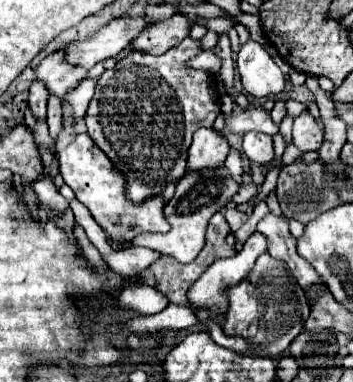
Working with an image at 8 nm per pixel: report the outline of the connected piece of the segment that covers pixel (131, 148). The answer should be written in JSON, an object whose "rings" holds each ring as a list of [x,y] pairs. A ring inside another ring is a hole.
{"rings":[[[187,37],[179,47],[167,51],[165,55],[149,55],[135,51],[121,59],[115,69],[101,75],[95,97],[87,109],[87,133],[95,145],[115,163],[117,169],[127,177],[127,195],[133,203],[145,201],[149,195],[165,191],[169,183],[177,183],[187,171],[187,149],[191,145],[191,135],[199,127],[213,127],[215,117],[221,113],[219,95],[211,81],[211,73],[187,69],[183,63],[201,53],[201,43]]]}

